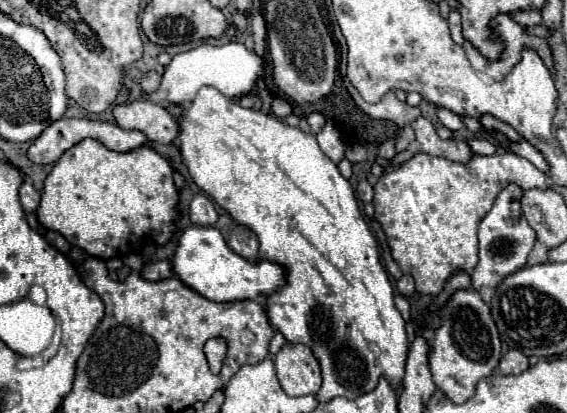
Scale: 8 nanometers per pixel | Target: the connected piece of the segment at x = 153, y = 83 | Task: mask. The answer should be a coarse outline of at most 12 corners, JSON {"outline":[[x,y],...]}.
{"outline":[[155,71],[145,73],[141,91],[145,95],[157,91],[161,75]]}

